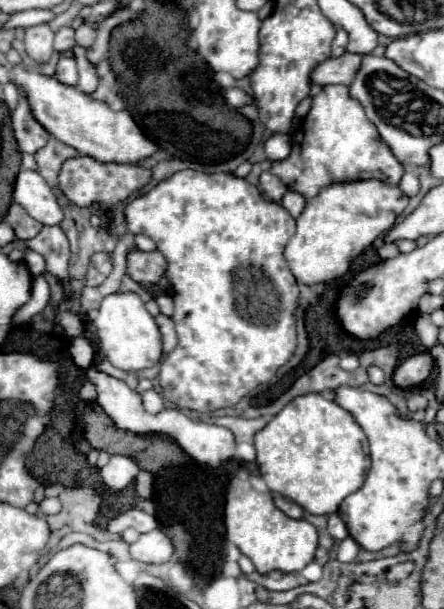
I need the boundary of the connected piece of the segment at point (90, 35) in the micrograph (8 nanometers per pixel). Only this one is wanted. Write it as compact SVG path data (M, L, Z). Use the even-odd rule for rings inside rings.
M82 25L80 29L76 29L76 43L82 47L92 47L96 39L96 31L90 25Z

